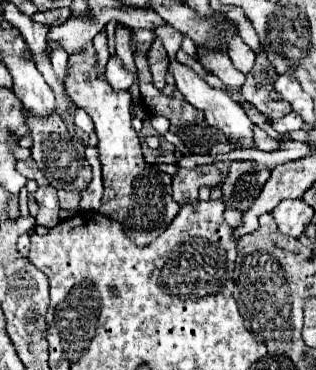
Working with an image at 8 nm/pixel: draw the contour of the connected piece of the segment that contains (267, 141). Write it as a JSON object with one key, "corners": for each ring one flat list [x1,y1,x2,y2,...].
{"corners":[[257,127,257,149,263,151,277,151,281,147,281,141,269,137,261,127]]}

